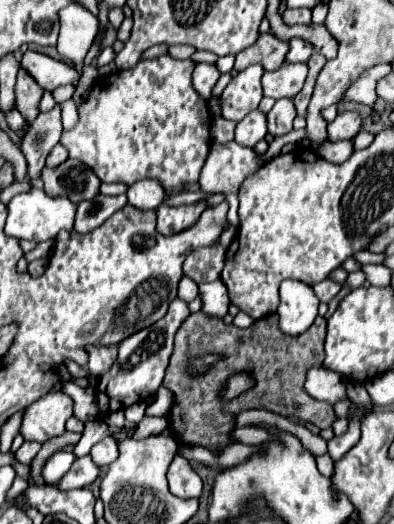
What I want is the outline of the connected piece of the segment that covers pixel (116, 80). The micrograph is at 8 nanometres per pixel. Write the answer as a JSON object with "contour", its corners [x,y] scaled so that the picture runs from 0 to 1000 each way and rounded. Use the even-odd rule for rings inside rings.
{"contour":[[[416,103],[254,149],[223,191],[198,206],[198,240],[162,252],[152,263],[178,290],[178,302],[223,313],[259,347],[310,347],[335,355],[350,344],[401,344],[421,370],[462,370],[472,351],[503,347],[533,290],[533,214],[528,195],[487,164],[492,126],[487,115],[447,115],[431,103]]]}

